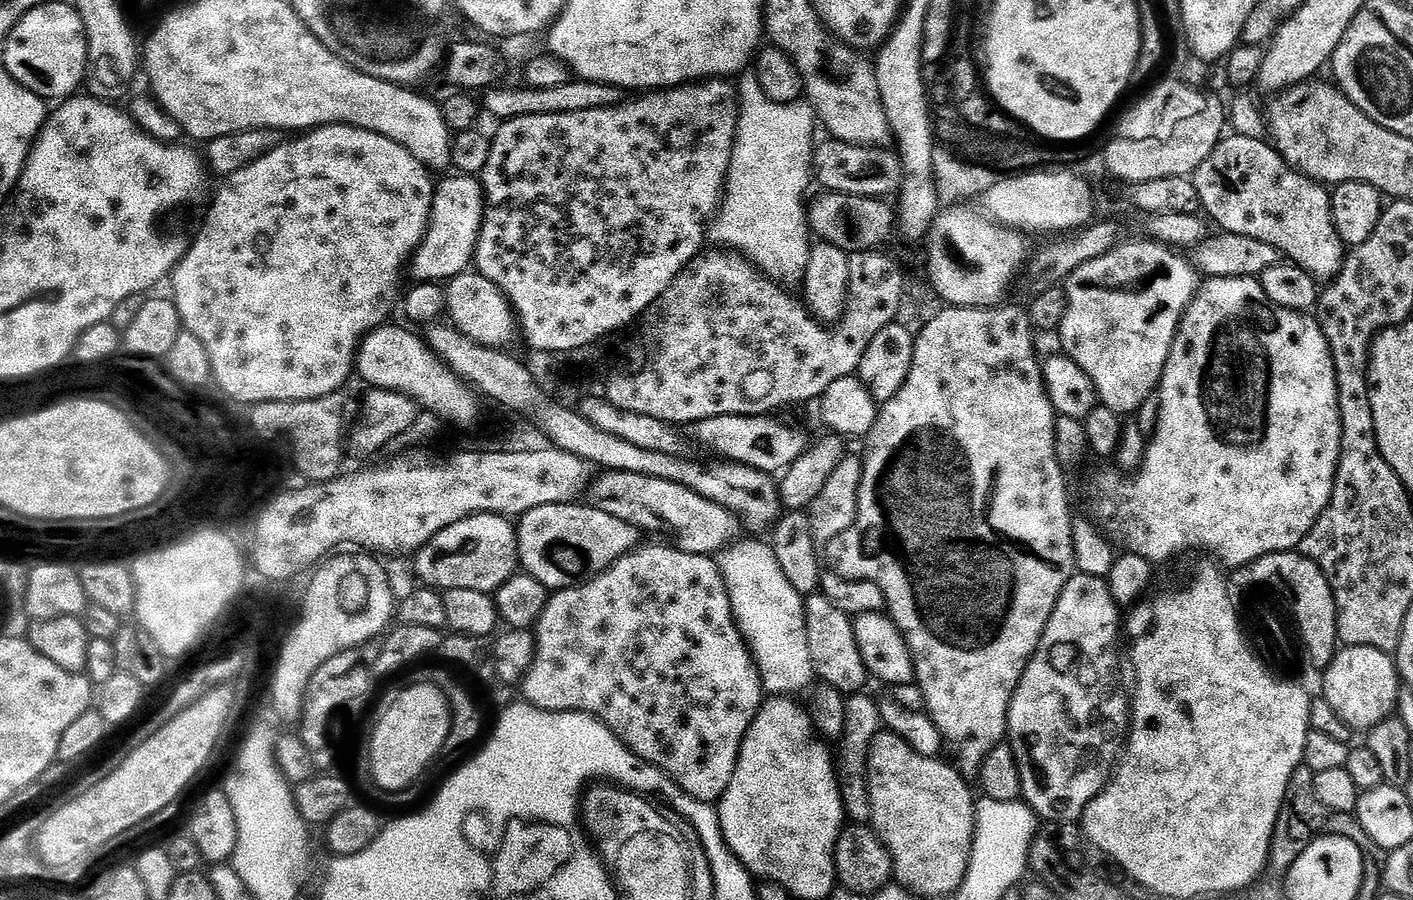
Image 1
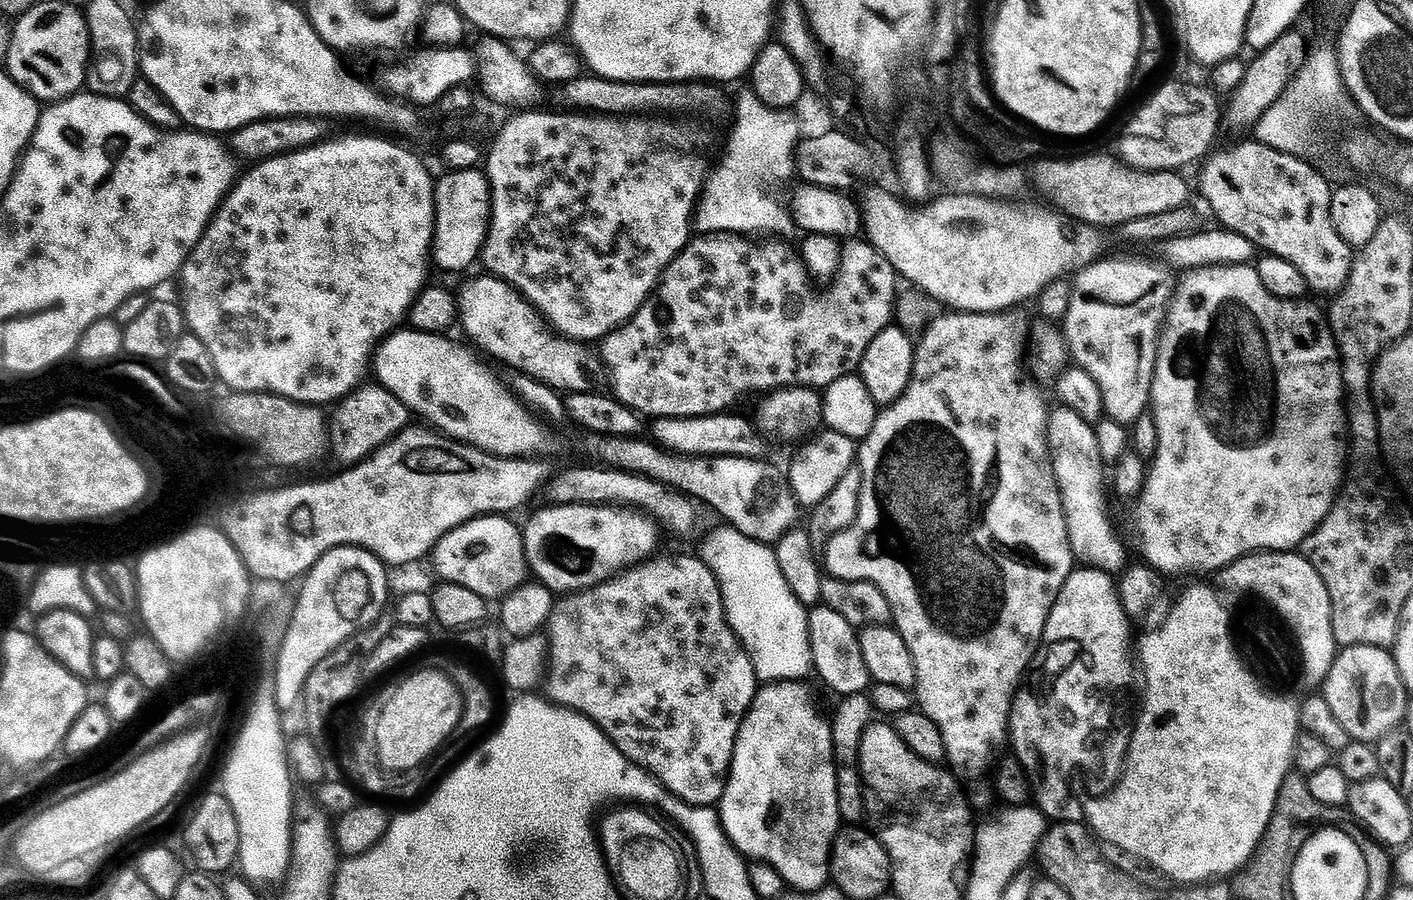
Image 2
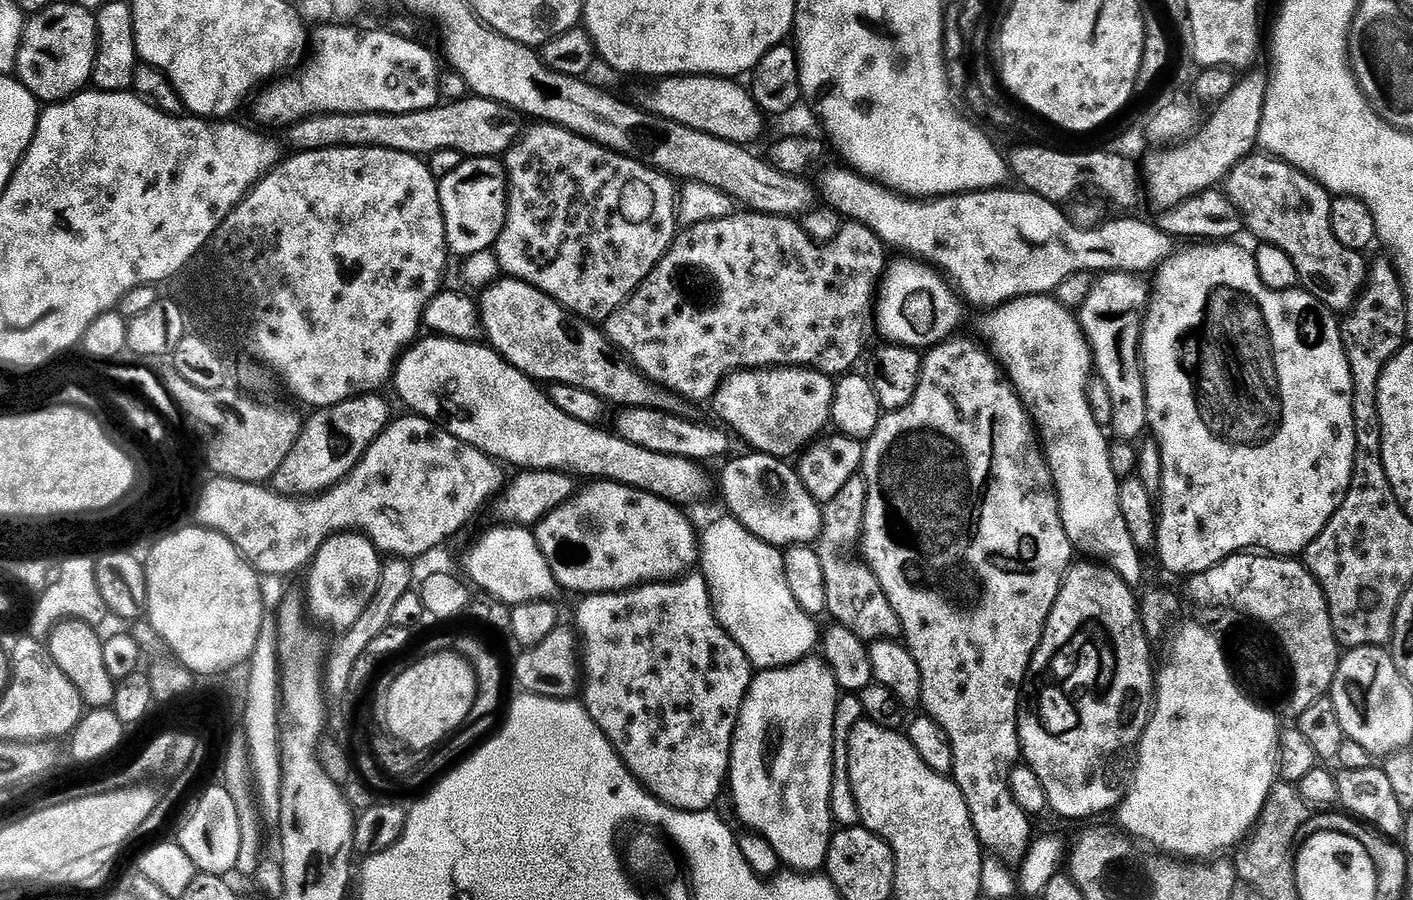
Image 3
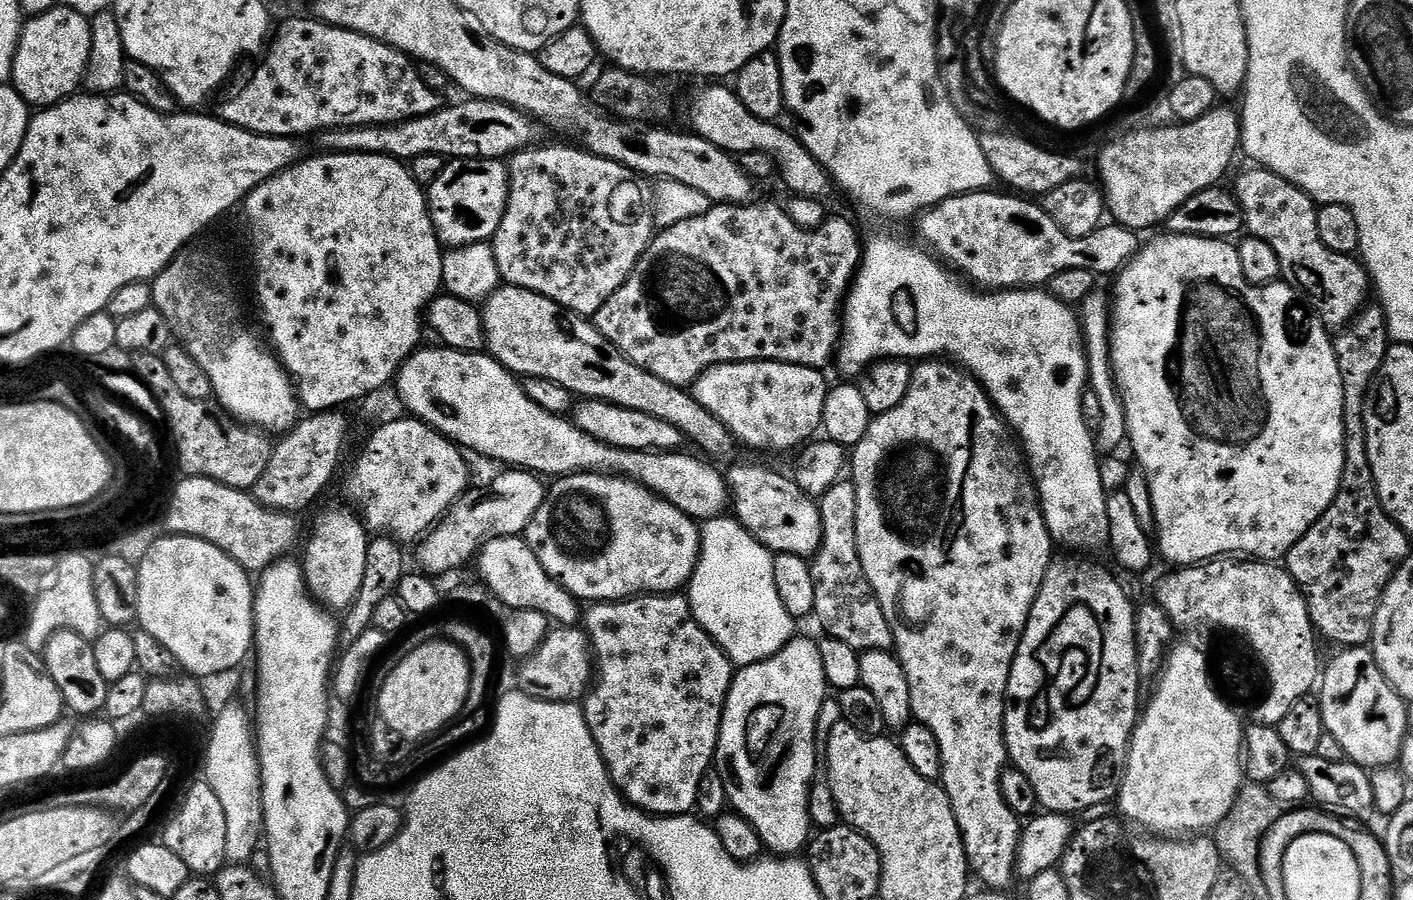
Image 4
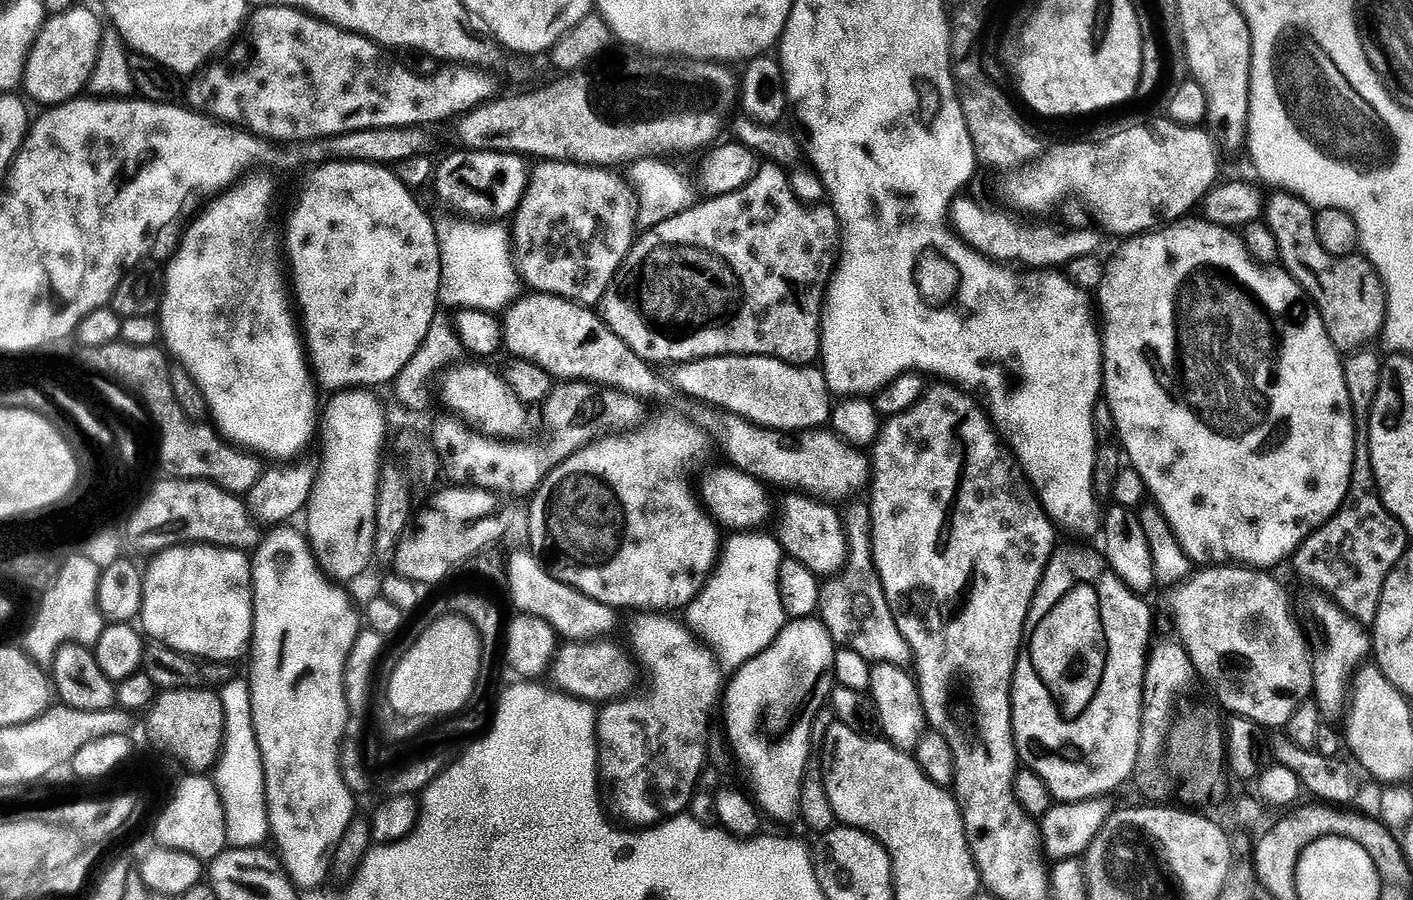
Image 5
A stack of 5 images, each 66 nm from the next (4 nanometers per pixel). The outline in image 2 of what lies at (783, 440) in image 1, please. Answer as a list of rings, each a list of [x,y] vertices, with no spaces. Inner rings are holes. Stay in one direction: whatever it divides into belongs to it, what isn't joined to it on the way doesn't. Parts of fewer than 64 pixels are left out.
[[[661,416],[653,419],[651,439],[677,456],[737,456],[759,460],[765,455],[765,437],[740,416]]]

